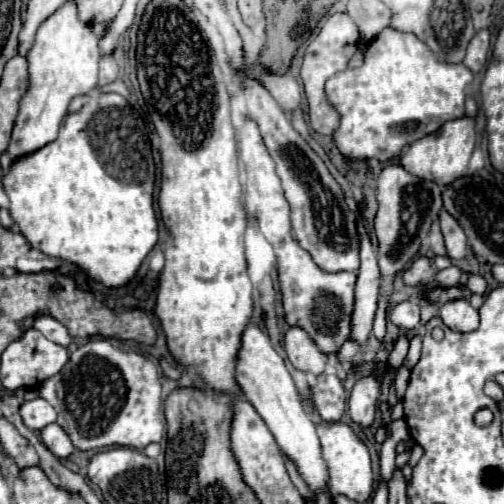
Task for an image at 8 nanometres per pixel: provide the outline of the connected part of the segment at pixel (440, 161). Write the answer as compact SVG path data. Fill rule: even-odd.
M463 116L457 120L445 122L435 136L425 136L413 142L407 148L407 152L403 152L403 156L399 158L399 166L417 178L435 182L437 186L449 186L457 178L465 176L473 148L475 148L475 120L469 116Z

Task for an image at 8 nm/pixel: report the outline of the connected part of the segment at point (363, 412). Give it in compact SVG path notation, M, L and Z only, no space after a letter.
M369 376L359 380L353 386L353 392L349 398L349 416L361 428L367 428L373 424L379 396L381 396L381 384L383 384L383 376Z

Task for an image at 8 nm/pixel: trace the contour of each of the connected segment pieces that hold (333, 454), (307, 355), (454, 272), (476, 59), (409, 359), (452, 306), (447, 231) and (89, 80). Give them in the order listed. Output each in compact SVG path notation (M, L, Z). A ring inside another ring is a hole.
M323 424L317 426L317 434L323 446L323 458L329 466L329 490L331 494L343 494L355 502L366 503L373 496L373 472L369 450L365 444L355 436L355 432L347 424Z
M289 328L285 334L285 352L289 362L303 372L313 372L313 374L321 374L327 362L327 356L321 354L321 350L317 350L317 346L313 346L313 342L309 342L309 336L305 334L305 330L301 328Z
M449 266L449 268L439 270L439 272L435 274L435 280L437 280L441 286L445 286L445 288L457 286L459 278L461 278L461 270L459 270L457 266Z
M481 30L473 36L473 40L469 42L467 48L467 56L463 60L465 66L469 66L469 70L479 72L487 60L487 52L489 52L489 32Z
M413 336L409 340L409 352L407 352L405 360L403 360L403 366L413 368L417 364L417 360L419 360L419 336Z
M465 298L445 302L439 310L439 316L451 330L457 330L457 332L471 332L477 328L477 322L479 322L477 310Z
M441 210L439 220L441 220L441 232L445 236L447 256L455 258L455 260L463 258L465 250L467 250L467 238L465 238L465 232L461 230L459 222L447 210Z
M67 2L49 16L37 30L33 48L27 54L29 66L29 86L19 102L19 114L13 124L11 140L7 146L9 158L17 160L29 156L57 138L57 130L67 116L69 102L75 96L89 94L97 88L99 72L99 36L93 32L91 24L77 18L77 8Z

